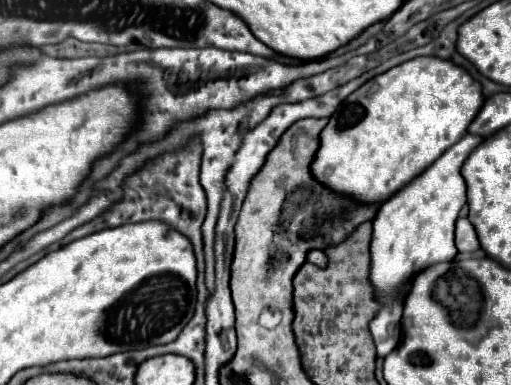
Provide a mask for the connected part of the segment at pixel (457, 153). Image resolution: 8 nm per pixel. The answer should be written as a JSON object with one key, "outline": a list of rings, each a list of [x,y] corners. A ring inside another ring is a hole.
{"outline":[[[466,134],[460,142],[450,146],[426,172],[418,174],[412,182],[400,188],[394,196],[390,196],[382,210],[378,210],[374,218],[374,236],[372,236],[372,268],[370,278],[374,278],[374,286],[382,290],[382,294],[390,294],[390,290],[398,290],[406,278],[416,276],[424,268],[454,260],[454,224],[460,208],[466,204],[466,184],[460,174],[460,168],[468,154],[482,142],[484,138],[476,134]]]}

